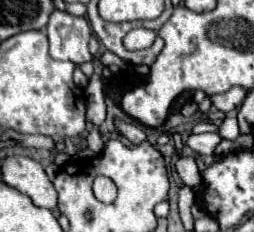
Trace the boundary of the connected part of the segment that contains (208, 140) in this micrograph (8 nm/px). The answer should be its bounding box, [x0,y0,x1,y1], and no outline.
[188,133,220,157]

